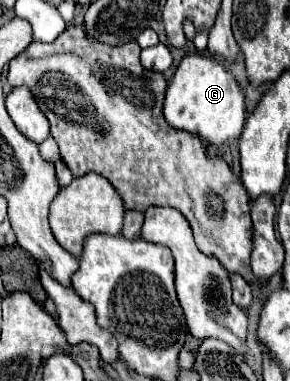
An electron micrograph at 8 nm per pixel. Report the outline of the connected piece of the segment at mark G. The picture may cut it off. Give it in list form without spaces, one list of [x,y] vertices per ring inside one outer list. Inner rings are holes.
[[[189,53],[177,65],[175,75],[167,87],[163,115],[171,127],[195,133],[207,143],[223,145],[231,139],[239,139],[243,131],[245,97],[237,79],[215,57]]]

